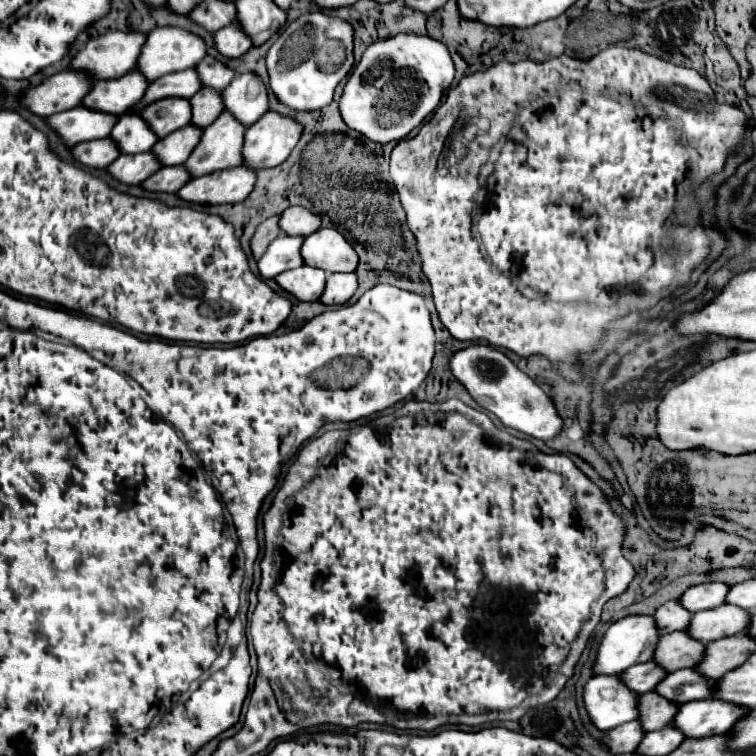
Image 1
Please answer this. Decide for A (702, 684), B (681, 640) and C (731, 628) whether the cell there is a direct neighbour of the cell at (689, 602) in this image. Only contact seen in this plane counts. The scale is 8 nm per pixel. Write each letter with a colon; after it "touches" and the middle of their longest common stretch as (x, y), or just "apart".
A: apart
B: apart
C: touches (708, 608)

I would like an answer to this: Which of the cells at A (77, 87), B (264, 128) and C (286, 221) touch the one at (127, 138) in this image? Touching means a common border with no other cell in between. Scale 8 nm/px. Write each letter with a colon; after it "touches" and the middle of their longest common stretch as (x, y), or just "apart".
A: apart
B: apart
C: apart

